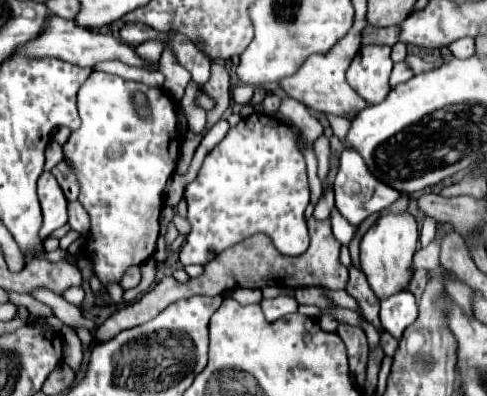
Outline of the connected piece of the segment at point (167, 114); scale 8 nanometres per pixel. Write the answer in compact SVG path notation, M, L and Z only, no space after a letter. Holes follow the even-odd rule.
M92 71L88 81L78 91L78 113L82 125L70 133L68 141L64 143L64 161L76 173L80 183L78 201L90 215L90 231L86 239L86 255L92 261L94 275L100 279L104 287L110 283L120 283L120 275L132 265L142 265L146 259L154 255L158 227L160 227L160 213L164 207L164 187L168 179L176 171L178 153L182 137L178 133L178 117L176 105L172 97L160 87L148 87L144 83L126 81L118 75ZM142 91L148 95L152 107L152 119L144 121L136 115L132 105L132 93Z

